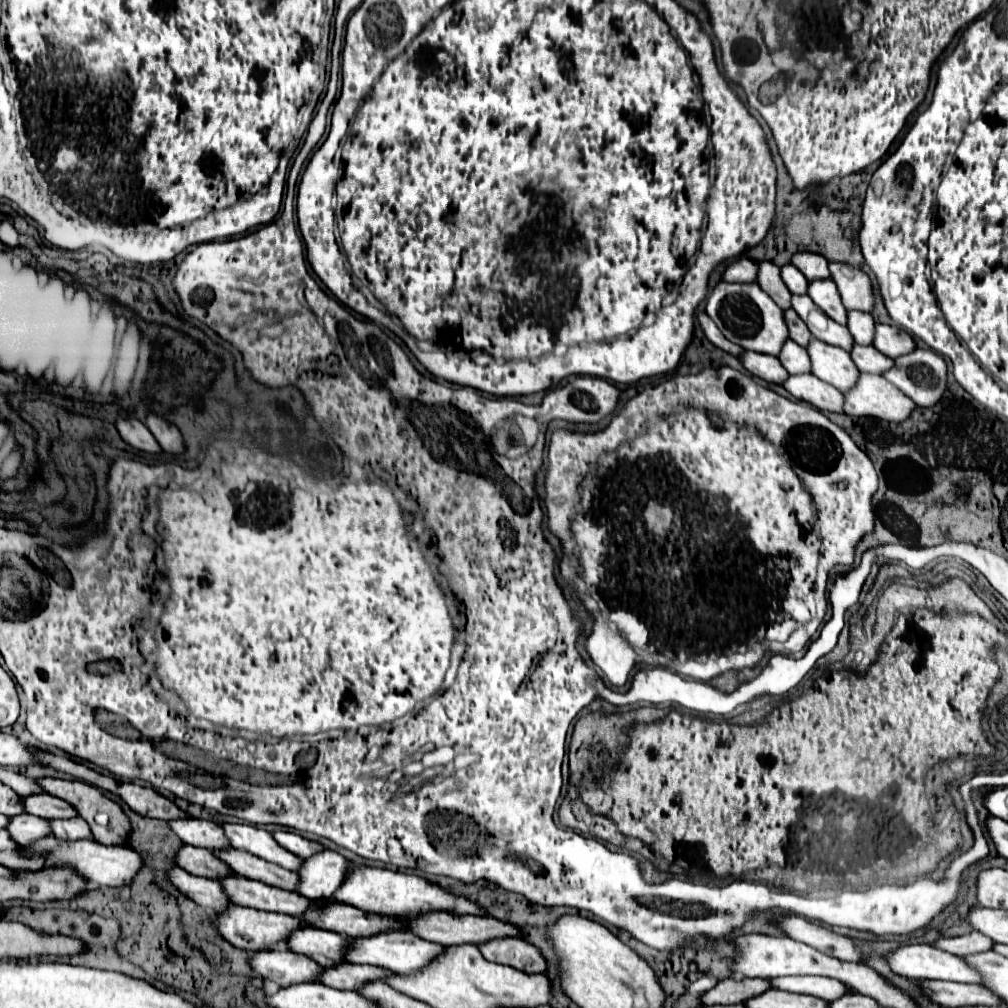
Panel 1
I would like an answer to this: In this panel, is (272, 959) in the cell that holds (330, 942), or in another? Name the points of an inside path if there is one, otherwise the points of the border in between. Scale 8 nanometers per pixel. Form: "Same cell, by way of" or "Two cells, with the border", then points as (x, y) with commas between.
Two cells, with the border (285, 946), (291, 952), (300, 954), (301, 956), (308, 956), (309, 958), (311, 958), (311, 960), (317, 961), (323, 967)

